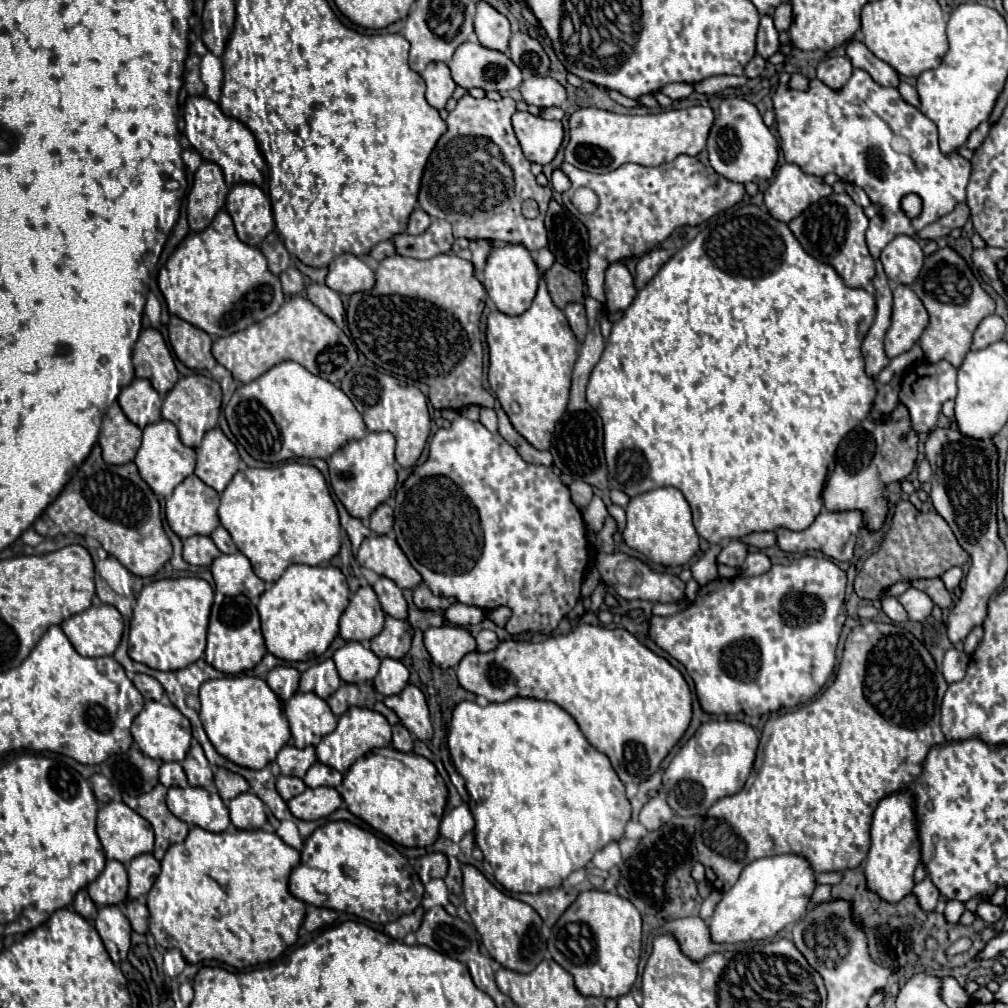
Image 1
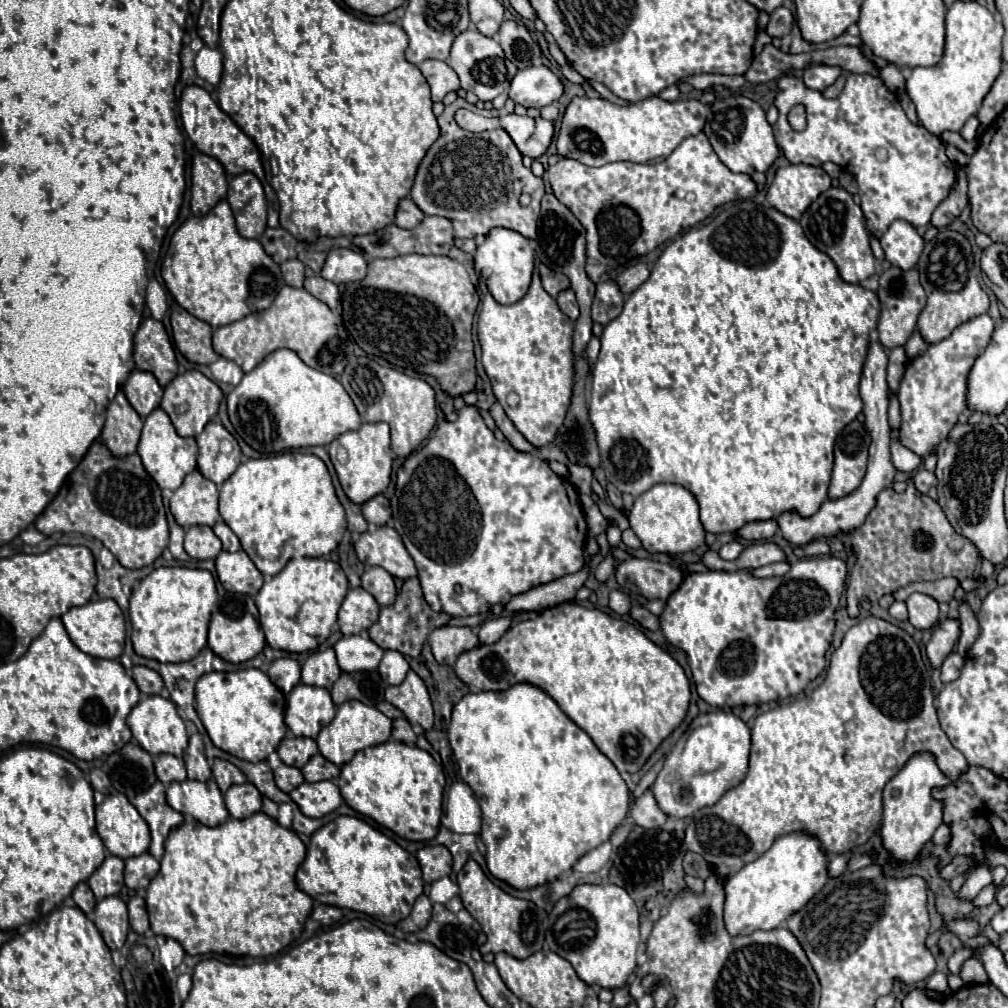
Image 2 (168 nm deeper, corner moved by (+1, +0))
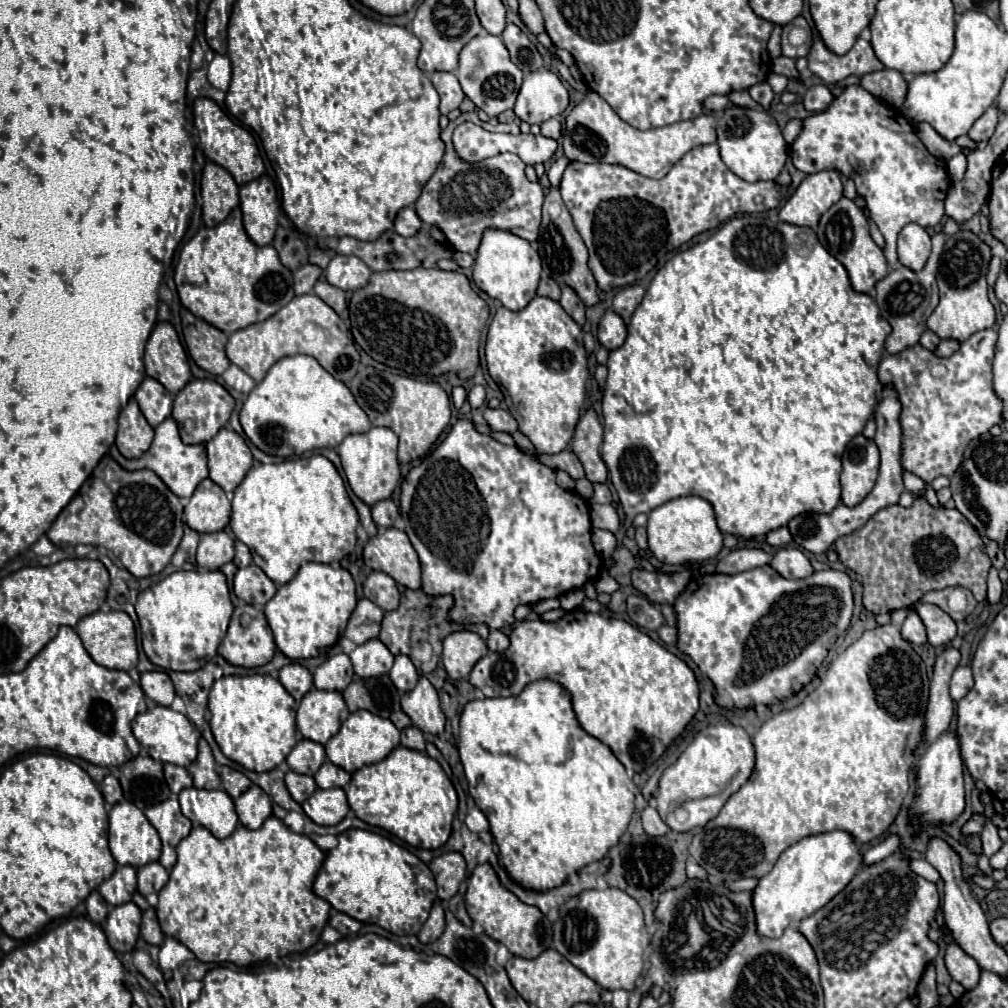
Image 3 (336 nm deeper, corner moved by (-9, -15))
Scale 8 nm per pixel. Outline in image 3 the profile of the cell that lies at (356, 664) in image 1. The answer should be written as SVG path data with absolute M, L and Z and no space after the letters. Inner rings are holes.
M370 639L364 645L358 645L350 653L350 659L352 659L352 665L354 665L354 673L362 679L386 675L390 671L392 663L394 663L392 653L378 639Z

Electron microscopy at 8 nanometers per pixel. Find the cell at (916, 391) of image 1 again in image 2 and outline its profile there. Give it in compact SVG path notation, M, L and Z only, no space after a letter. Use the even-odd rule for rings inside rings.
M982 314L960 324L948 338L930 344L930 348L924 354L908 360L898 390L902 408L902 428L900 428L902 446L924 458L928 454L934 454L936 446L948 438L948 432L958 422L958 416L968 410L966 406L968 372L972 370L980 352L986 348L992 332L994 332L992 318L988 314Z

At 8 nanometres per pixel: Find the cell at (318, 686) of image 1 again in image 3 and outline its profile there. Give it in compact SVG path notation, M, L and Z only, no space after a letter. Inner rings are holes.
M346 653L334 655L326 659L316 671L314 671L314 687L324 691L338 691L342 693L354 677L352 663Z

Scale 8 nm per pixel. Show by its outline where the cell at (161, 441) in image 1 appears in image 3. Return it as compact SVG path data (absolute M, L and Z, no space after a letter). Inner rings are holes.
M168 417L164 423L160 423L156 427L156 435L154 435L152 447L142 457L138 457L138 459L124 459L115 445L110 448L109 452L126 470L134 471L144 469L144 467L152 469L166 483L166 487L170 487L170 491L174 495L178 495L180 499L190 499L190 495L194 493L198 483L208 477L206 447L204 445L184 445L180 441L180 435L178 435L178 425L174 423L172 417Z

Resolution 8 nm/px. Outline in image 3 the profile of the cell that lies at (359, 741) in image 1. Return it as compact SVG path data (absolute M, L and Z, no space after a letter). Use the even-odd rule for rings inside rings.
M354 711L348 715L348 719L342 723L340 731L330 737L330 741L324 745L328 759L336 765L342 767L348 773L358 771L364 765L372 765L378 763L382 759L386 759L386 755L390 755L390 751L394 751L394 747L400 745L400 731L394 727L394 723L390 719L378 717L370 711Z

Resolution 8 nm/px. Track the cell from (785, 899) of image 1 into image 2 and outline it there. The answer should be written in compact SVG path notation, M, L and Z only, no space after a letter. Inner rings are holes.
M790 832L776 838L764 856L746 864L738 874L726 880L724 922L728 932L740 936L752 934L754 930L778 928L792 912L804 908L828 878L828 856L816 836L808 832Z

